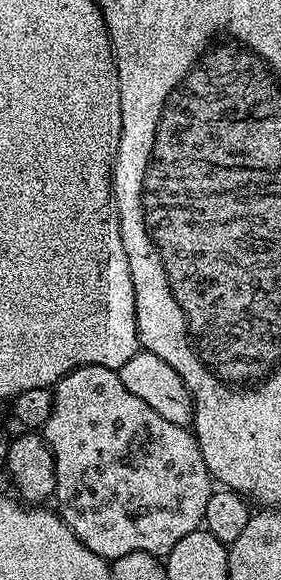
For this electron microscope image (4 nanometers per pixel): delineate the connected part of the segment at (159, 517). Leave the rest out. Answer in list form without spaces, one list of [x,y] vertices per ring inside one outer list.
[[[82,366],[62,377],[54,385],[52,413],[44,423],[42,435],[44,441],[52,448],[52,457],[56,467],[54,504],[57,504],[55,507],[58,509],[58,515],[61,520],[66,522],[69,530],[103,560],[111,562],[122,558],[122,554],[134,554],[135,552],[148,552],[152,556],[167,557],[168,552],[174,550],[174,546],[178,546],[178,542],[182,542],[182,538],[186,538],[186,534],[197,531],[203,525],[206,502],[214,491],[214,481],[202,458],[202,450],[198,446],[195,435],[183,424],[166,422],[166,418],[162,418],[162,414],[158,414],[158,410],[150,410],[150,406],[146,406],[146,402],[142,402],[142,398],[130,394],[130,390],[126,390],[126,386],[122,386],[122,378],[117,369],[106,366]]]

